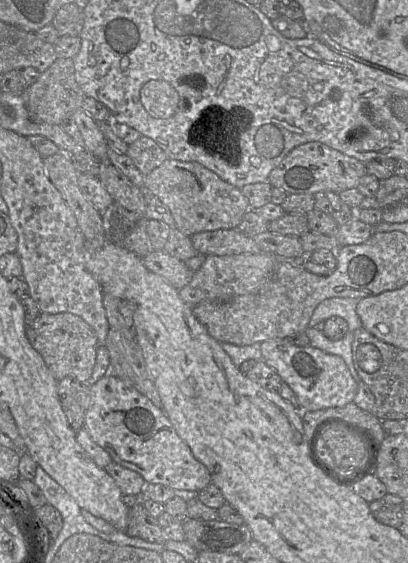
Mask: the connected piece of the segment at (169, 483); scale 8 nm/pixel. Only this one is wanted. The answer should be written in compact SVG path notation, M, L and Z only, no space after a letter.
M111 373L90 386L90 403L85 413L84 427L91 439L111 456L112 461L139 473L147 483L196 492L211 483L209 470L194 457L163 409Z

